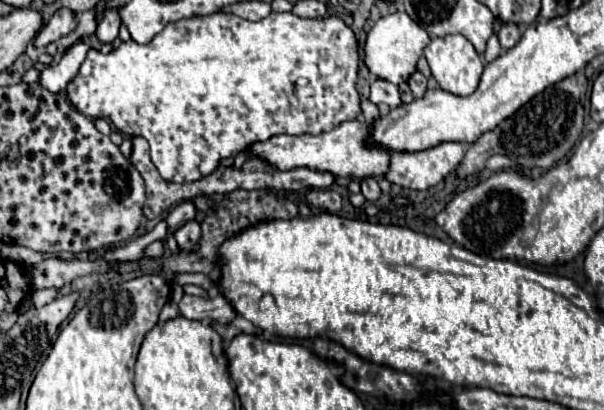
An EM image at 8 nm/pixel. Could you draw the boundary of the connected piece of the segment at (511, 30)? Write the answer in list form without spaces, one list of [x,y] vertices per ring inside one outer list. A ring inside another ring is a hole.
[[[502,24],[500,32],[498,32],[502,50],[504,50],[504,52],[510,50],[510,46],[514,46],[520,36],[522,36],[522,28],[520,28],[520,26],[516,26],[516,24]]]

